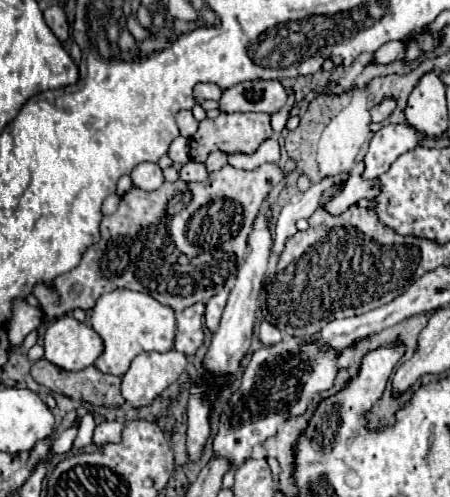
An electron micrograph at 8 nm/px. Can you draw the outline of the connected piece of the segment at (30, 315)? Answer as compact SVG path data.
M15 298L13 300L13 312L7 322L9 326L9 344L11 348L21 348L25 336L41 324L41 310L37 306L31 306L25 298Z

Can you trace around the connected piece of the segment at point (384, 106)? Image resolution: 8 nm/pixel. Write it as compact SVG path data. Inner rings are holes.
M385 98L381 104L371 108L371 120L373 122L383 122L385 118L391 116L393 110L395 110L395 98Z

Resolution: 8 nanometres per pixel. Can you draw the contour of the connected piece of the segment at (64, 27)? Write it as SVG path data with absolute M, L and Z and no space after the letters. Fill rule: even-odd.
M51 4L49 8L43 10L43 18L47 22L47 26L51 28L51 32L61 40L65 42L69 38L69 24L67 24L67 18L65 18L65 12L59 4Z

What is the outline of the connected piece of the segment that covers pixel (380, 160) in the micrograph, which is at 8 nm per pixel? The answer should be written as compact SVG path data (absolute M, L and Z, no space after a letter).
M387 124L379 128L365 154L363 178L373 180L379 174L387 172L389 166L405 152L419 147L419 134L409 124Z

